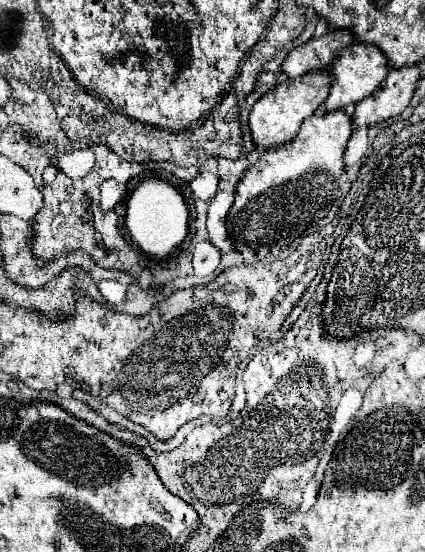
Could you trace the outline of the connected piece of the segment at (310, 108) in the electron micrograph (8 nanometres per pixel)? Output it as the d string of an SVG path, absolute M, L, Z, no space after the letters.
M313 69L305 77L287 79L271 87L253 105L249 113L249 125L251 125L251 135L253 135L255 145L267 149L267 147L277 147L277 145L291 141L299 133L301 123L307 117L311 117L317 111L317 107L325 101L325 97L329 95L329 85L331 85L329 73L325 69Z

